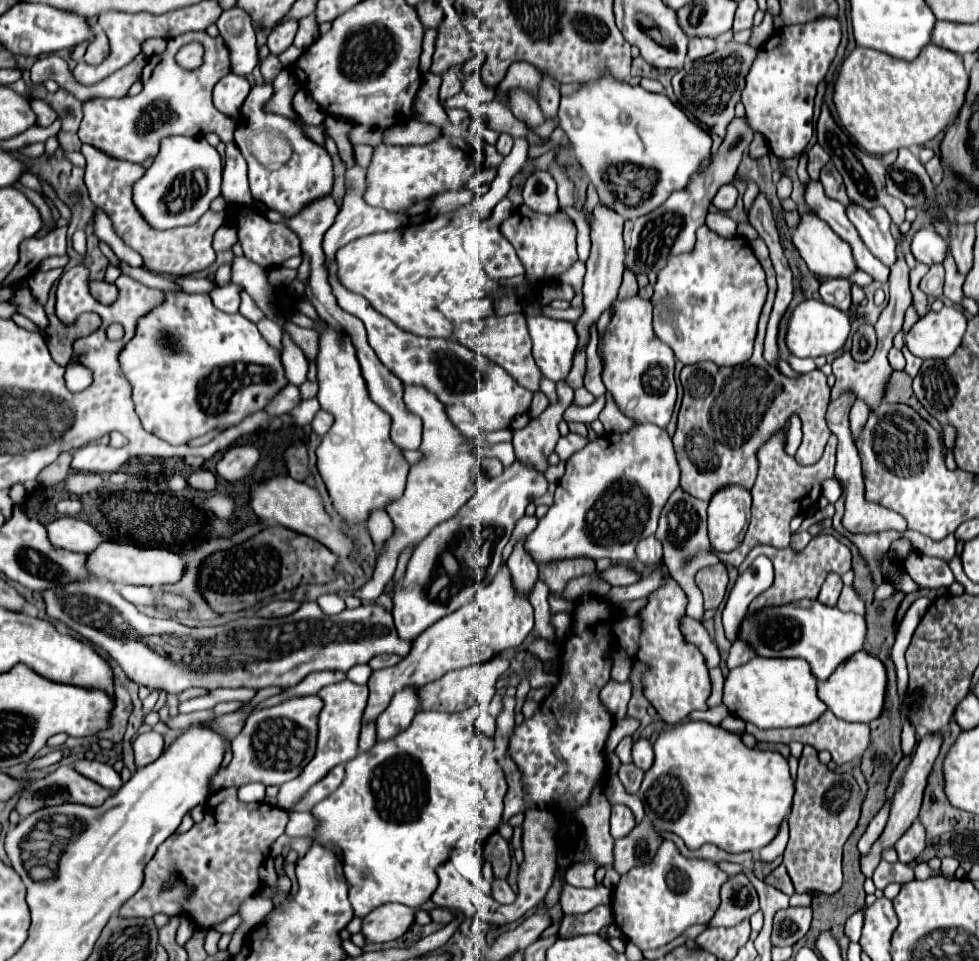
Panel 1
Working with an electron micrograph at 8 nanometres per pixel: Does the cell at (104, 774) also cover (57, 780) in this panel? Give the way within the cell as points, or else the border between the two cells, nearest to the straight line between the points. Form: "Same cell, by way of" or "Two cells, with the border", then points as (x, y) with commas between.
Two cells, with the border (73, 762), (74, 767), (82, 775), (93, 779), (102, 787), (113, 792)

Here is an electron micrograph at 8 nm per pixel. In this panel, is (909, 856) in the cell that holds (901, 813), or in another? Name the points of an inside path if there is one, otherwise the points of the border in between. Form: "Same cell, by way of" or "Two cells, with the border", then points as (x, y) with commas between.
Two cells, with the border (894, 848), (898, 839), (917, 820)

